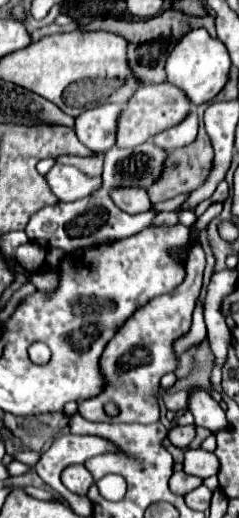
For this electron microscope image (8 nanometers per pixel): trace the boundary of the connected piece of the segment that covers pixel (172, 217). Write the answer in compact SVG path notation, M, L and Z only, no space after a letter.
M161 212L153 218L153 226L171 226L171 224L177 224L177 214L175 212Z

